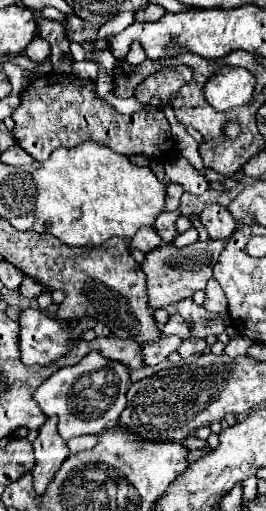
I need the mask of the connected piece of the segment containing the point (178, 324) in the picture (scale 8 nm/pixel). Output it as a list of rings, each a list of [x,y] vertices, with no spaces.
[[[172,313],[170,315],[170,319],[168,319],[168,323],[164,325],[164,329],[162,329],[164,333],[172,333],[172,335],[178,335],[178,337],[182,337],[182,339],[188,339],[190,337],[190,329],[188,329],[188,325],[186,325],[186,321],[178,315],[178,313]]]

